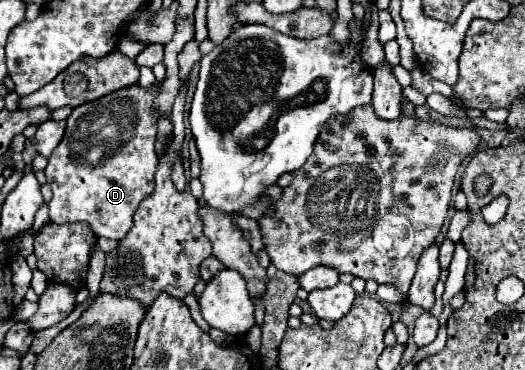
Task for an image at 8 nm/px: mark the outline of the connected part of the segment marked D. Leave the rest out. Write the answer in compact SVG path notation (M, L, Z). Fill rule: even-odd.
M153 82L151 88L143 88L141 84L131 84L111 92L93 102L81 104L73 108L67 118L65 136L59 142L59 148L49 156L45 178L53 192L49 202L49 220L55 224L63 222L87 222L95 236L105 236L113 240L121 240L127 236L133 224L133 214L137 212L143 198L153 192L153 176L159 164L155 154L155 138L157 138L157 112L153 108L155 98L159 94L163 82Z

